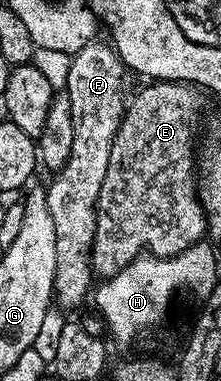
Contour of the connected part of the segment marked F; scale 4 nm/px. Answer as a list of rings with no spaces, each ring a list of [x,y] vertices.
[[[92,41],[77,54],[71,56],[66,92],[71,102],[73,117],[73,145],[69,161],[59,171],[54,172],[52,183],[46,184],[49,197],[49,214],[53,216],[53,226],[57,229],[57,269],[55,270],[54,298],[63,307],[79,307],[88,302],[93,291],[91,250],[95,244],[95,206],[101,191],[101,181],[105,181],[105,169],[109,169],[109,153],[113,149],[113,137],[123,120],[125,100],[128,98],[127,78],[129,72],[121,57],[110,42]]]

